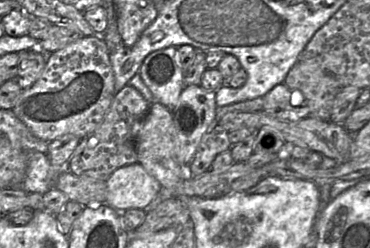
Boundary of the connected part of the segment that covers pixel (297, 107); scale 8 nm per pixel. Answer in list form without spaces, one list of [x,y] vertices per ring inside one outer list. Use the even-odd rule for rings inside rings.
[[[285,83],[276,85],[263,99],[263,111],[277,119],[297,122],[311,116],[309,103],[303,94],[291,90]]]

